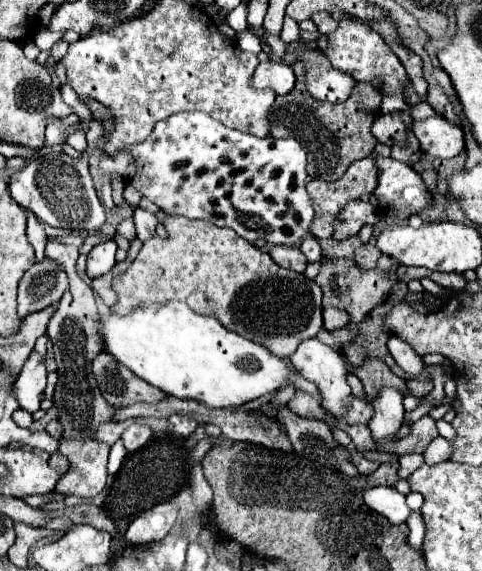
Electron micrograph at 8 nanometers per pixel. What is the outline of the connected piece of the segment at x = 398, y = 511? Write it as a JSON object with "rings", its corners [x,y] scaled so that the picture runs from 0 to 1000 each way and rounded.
{"rings":[[[757,853],[749,860],[749,870],[757,877],[757,884],[766,884],[774,895],[790,898],[795,905],[803,905],[811,916],[828,919],[840,916],[853,891],[840,877],[840,867],[832,867],[820,853]]]}

